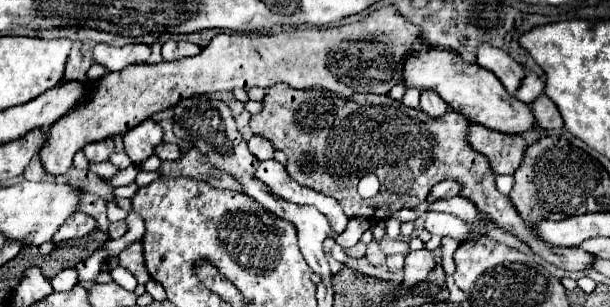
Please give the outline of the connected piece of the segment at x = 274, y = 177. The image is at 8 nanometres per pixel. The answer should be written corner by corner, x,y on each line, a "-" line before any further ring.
265,160
261,162
261,166
257,168
257,178
263,180
267,186
271,186
271,190
293,202
293,204
311,204
315,206
315,200
317,200
317,194
311,190
311,188
305,188
305,186
299,186
285,170
285,166
277,160

